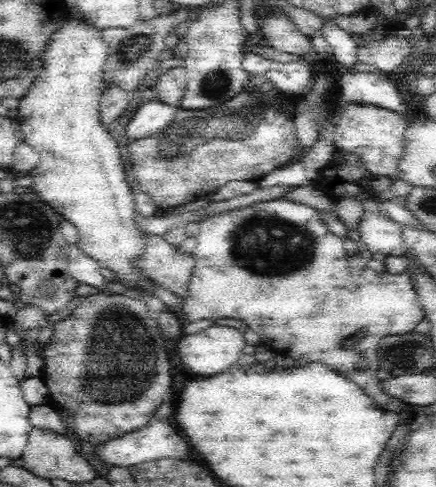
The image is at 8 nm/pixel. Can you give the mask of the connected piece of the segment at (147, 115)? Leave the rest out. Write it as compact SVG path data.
M155 100L144 102L137 108L130 123L125 125L128 137L131 141L140 140L165 129L177 110L178 108Z

